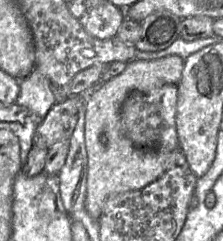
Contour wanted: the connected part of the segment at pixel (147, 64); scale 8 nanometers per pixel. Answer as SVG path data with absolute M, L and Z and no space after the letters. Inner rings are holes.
M178 55L156 60L134 59L121 74L101 83L98 88L86 95L84 137L88 174L85 209L93 219L100 219L104 203L111 195L142 189L166 171L168 152L136 147L123 135L120 125L120 109L132 91L148 93L165 84L178 85L184 62L185 60Z

